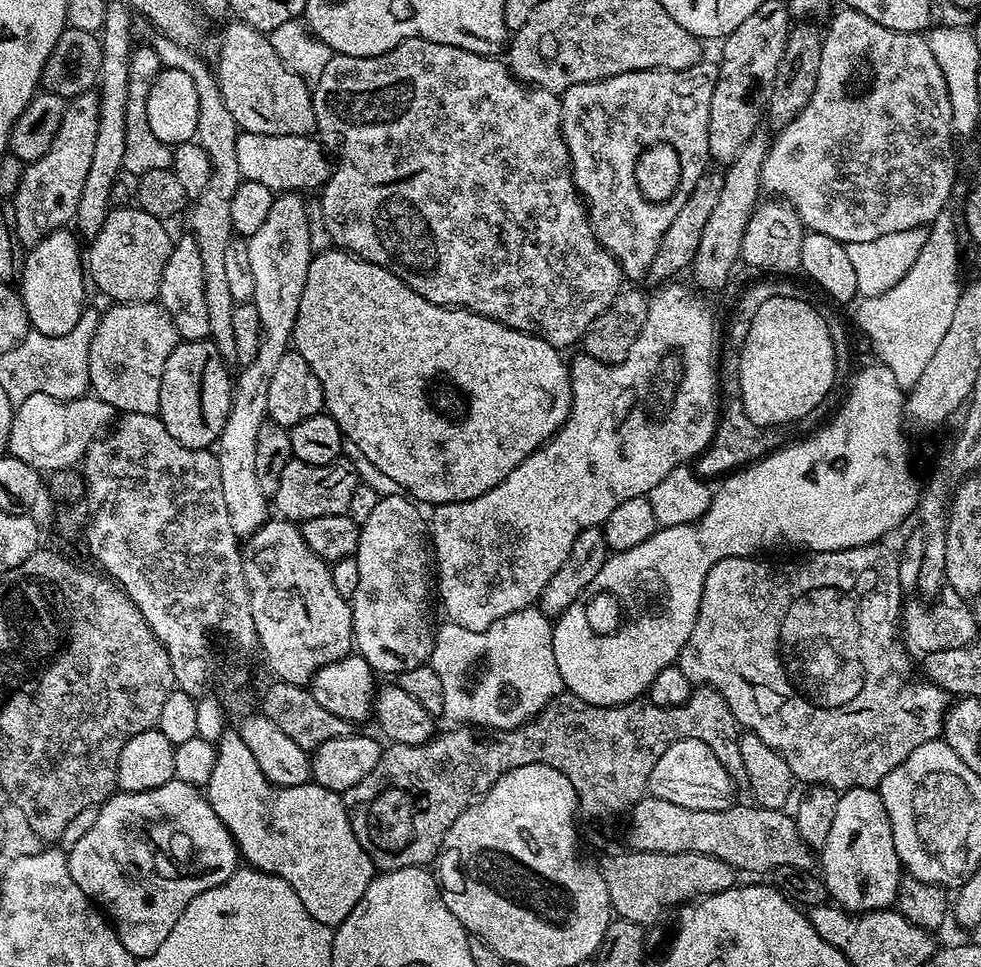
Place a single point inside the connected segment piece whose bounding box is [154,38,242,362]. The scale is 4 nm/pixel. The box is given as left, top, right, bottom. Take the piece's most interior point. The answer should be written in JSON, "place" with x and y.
{"place":[217,132]}

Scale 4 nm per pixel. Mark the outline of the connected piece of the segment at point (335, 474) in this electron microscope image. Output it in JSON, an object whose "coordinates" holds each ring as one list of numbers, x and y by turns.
{"coordinates":[[341,458,326,466,310,466,306,462,292,459,282,470,282,482,274,497,274,508,281,517,293,522,310,518,322,518,326,514,345,514,352,504,352,495,358,487,355,466,348,459]]}

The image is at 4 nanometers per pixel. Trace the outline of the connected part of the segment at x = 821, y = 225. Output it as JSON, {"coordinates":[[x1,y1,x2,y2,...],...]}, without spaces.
{"coordinates":[[847,6,836,16,836,21,823,33,822,66,818,74,818,86,814,86,814,94,810,102,784,128,775,133,771,147,766,154,766,162,762,166,760,182,765,193,773,197,791,202,800,216,808,232,826,234,842,245,874,242,886,234,894,234,911,228,923,228,931,225,940,212,949,207,948,199,952,196,952,187,956,184,956,144,952,130,952,107,950,94,946,90,946,78,942,78,942,70,934,59,934,50,930,50,927,39,919,32,899,32,886,30,886,26,878,26,866,14,858,14,858,10]]}

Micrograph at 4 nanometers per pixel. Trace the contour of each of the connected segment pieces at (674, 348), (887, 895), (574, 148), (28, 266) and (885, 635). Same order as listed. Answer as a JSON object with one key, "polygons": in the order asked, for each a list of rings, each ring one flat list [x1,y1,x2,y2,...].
{"polygons":[[[669,282,669,283,667,283,667,284,665,284,665,285,663,285,663,287,661,287,661,288,660,288,660,289,659,289,659,291,657,291,657,292,660,292,660,293,658,293,658,294,657,294,657,296,656,296,656,297,655,297,655,296,654,296,654,295,653,295,653,296,652,296,652,297,651,297,651,299,649,299,649,301,648,301,648,313,647,313,647,314,646,314,646,322,645,322,645,323,644,323,644,325,643,325,643,326,642,326,642,334,641,334,641,335,640,335,640,336,639,336,639,337,638,337,638,339,637,339,637,340,636,340,636,341,635,341,635,342,634,342,634,346,630,346,630,354,626,354,626,358,625,358,625,359,624,359,624,360,623,360,623,361,622,361,622,362,618,362,618,363,617,363,617,364,603,364,603,363,602,363,602,362,598,362,598,361,597,361,597,360,595,360,595,358,593,358,593,356,590,356,590,355,587,355,587,354,580,354,580,357,578,357,578,358,577,358,577,360,576,360,576,361,575,361,575,360,574,360,574,359,573,359,573,360,572,360,572,361,571,361,571,364,570,364,570,371,571,371,571,373,572,373,572,405,571,405,571,406,570,406,570,414,569,414,569,415,568,415,568,417,567,417,567,418,566,418,566,422,565,422,565,423,564,423,564,425,563,425,563,426,561,426,561,427,560,427,560,429,558,429,558,431,556,431,556,433,554,433,554,435,552,435,552,437,550,437,550,439,549,439,549,440,548,440,548,441,547,441,547,442,546,442,546,443,545,443,545,444,543,444,543,446,541,446,541,448,540,448,540,449,538,449,538,451,537,451,537,452,535,452,535,453,534,453,534,454,530,454,530,458,526,458,526,459,525,459,525,460,524,460,524,461,522,461,522,462,521,462,521,463,520,463,520,464,519,464,519,466,517,466,517,467,516,467,516,468,515,468,515,469,514,469,514,470,510,470,510,474,506,474,506,478,505,478,505,479,504,479,504,481,503,481,503,482,501,482,501,484,499,484,499,485,498,485,498,486,494,486,494,487,493,487,493,488,491,488,491,489,490,489,490,490,489,490,489,492,487,492,487,493,486,493,486,494,482,494,482,495,481,495,481,496,479,496,479,497,478,497,478,498,470,498,470,499,469,499,469,500,463,500,463,501,462,501,462,502,454,502,454,503,453,503,453,504,437,504,437,505,435,505,435,507,433,507,433,508,432,508,432,509,431,509,431,512,432,512,432,520,431,520,431,516,430,516,430,548,431,548,431,551,432,551,432,552,433,552,433,553,434,553,434,576,437,576,437,578,438,578,438,579,440,579,440,604,441,604,441,606,442,606,442,607,444,607,444,612,445,612,445,614,446,614,446,615,444,615,444,616,445,616,445,617,446,617,446,620,447,620,447,621,448,621,448,622,450,622,450,623,457,623,457,624,458,624,458,626,462,626,462,627,465,627,465,628,466,628,466,629,468,629,468,630,474,630,474,631,484,631,484,630,486,630,486,628,487,628,487,627,488,627,488,626,492,626,492,625,494,625,494,622,497,622,497,621,498,621,498,619,500,619,500,618,504,618,504,617,505,617,505,616,507,616,507,615,508,615,508,614,514,614,514,612,515,612,515,611,521,611,521,610,523,610,523,608,531,608,531,607,533,607,533,605,535,605,535,604,536,604,536,603,537,603,537,601,539,601,539,598,540,598,540,595,541,595,541,594,542,594,542,590,543,590,543,589,544,589,544,587,545,587,545,586,546,586,546,582,550,582,550,578,554,578,554,573,556,573,556,572,557,572,557,571,558,571,558,566,562,566,562,562,566,562,566,554,570,554,570,546,574,546,574,542,575,542,575,541,576,541,576,539,577,539,577,538,578,538,578,534,582,534,582,530,586,530,586,529,587,529,587,528,594,528,594,527,597,527,597,526,600,526,600,525,603,525,603,522,604,522,604,520,605,520,605,519,606,519,606,518,610,518,610,514,614,514,614,510,615,510,615,509,616,509,616,507,617,507,617,506,619,506,619,505,620,505,620,504,621,504,621,503,622,503,622,502,626,502,626,498,638,498,638,497,639,497,639,496,648,496,648,495,649,495,649,493,650,493,650,492,651,492,651,491,652,491,652,490,654,490,654,488,655,488,655,486,656,486,656,485,657,485,657,484,659,484,659,483,660,483,660,482,662,482,662,480,663,480,663,479,664,479,664,478,666,478,666,476,667,476,667,475,668,475,668,474,670,474,670,472,671,472,671,471,672,471,672,470,674,470,674,469,675,469,675,468,676,468,676,467,678,467,678,466,680,466,680,465,687,465,687,464,688,464,688,463,689,463,689,462,692,462,692,459,694,459,694,458,695,458,695,456,696,456,696,459,697,459,697,457,699,457,699,456,700,456,700,455,701,455,701,453,703,453,703,451,704,451,704,449,705,449,705,448,707,448,707,447,708,447,708,445,709,445,709,444,711,444,711,443,712,443,712,441,713,441,713,439,714,439,714,437,715,437,715,434,716,434,716,425,717,425,717,423,718,423,718,404,717,404,717,408,716,408,716,396,717,396,717,397,718,397,718,372,717,372,717,369,716,369,716,368,715,368,715,367,714,367,714,362,713,362,713,366,712,366,712,343,714,343,714,342,715,342,715,340,716,340,716,336,715,336,715,334,714,334,714,333,712,333,712,312,711,312,711,310,710,310,710,309,708,309,708,304,707,304,707,302,706,302,706,301,704,301,704,300,707,300,707,299,705,299,705,297,704,297,704,296,703,296,703,295,700,295,700,294,697,294,697,293,696,293,696,292,695,292,695,291,693,291,693,289,692,289,692,288,691,288,691,287,689,287,689,285,688,285,688,284,687,284,687,283,685,283,685,284,686,284,686,285,684,285,684,284,680,284,680,283,681,283,681,282]],[[849,788,840,792,840,801,834,810,834,823,819,853,818,864,824,867,822,875,829,897,845,912,876,912,879,908,891,909,895,905,896,895,900,893,902,865,894,850,894,834,886,806,876,788]],[[701,62,686,70,655,68,645,72,627,72,605,80,570,86,560,96,562,134,568,147,568,160,572,164,572,181,586,201,588,220,592,224,596,241,619,262,621,273,627,279,628,276,632,279,629,281,640,282,636,280,645,279,650,262,654,262,654,254,658,254,660,240,666,234,666,226,674,222,672,212,678,214,682,202,686,202,690,194,688,188,694,190,692,184,680,184,672,200,660,204,648,201,639,192,638,182,635,181,635,164,645,148,655,144,669,144,681,160,681,180,698,182,696,176,702,178,704,172,692,172,692,168,688,168,688,160,700,160,705,169,710,164,710,98,714,94,717,71,715,63]],[[63,231,52,232,38,246,27,249,24,269,18,281,20,297,24,299,29,325,43,336,70,334,78,326,81,309,76,308,76,296,72,293,72,276,64,272]],[[877,542,847,548,837,552,813,552,805,555,805,560,796,560,793,564,767,564,760,558,746,556,731,556,722,558,706,574,706,582,702,586,702,602,698,610,698,618,694,622,694,630,690,630,690,638,686,638,686,646,682,646,678,661,682,674,690,678,693,685,707,686,718,690,722,698,726,698,726,706,730,706,730,714,734,714,736,723,741,729,765,738,782,738,788,732,802,727,801,721,796,720,796,708,820,708,828,704,829,709,838,708,846,702,866,704,860,702,858,696,868,696,872,700,872,716,876,716,876,704,880,704,880,712,884,712,884,704,895,704,899,696,905,695,904,688,904,656,906,649,903,643,896,640,896,623,902,620,902,589,896,571,900,565,897,553,883,548,883,543]]]}

